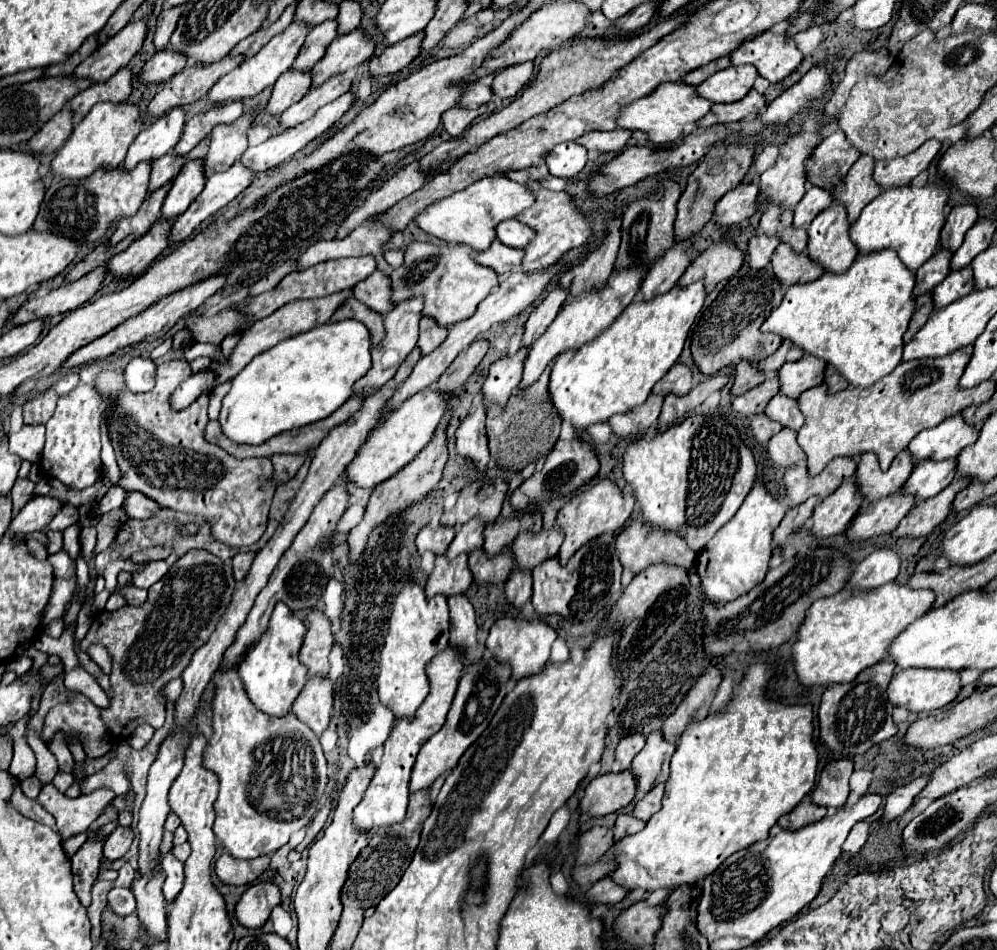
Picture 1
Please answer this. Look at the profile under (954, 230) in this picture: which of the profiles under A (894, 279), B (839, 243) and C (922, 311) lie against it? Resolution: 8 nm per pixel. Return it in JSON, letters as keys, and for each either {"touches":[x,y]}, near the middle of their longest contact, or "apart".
{"A":"apart","B":"apart","C":"apart"}

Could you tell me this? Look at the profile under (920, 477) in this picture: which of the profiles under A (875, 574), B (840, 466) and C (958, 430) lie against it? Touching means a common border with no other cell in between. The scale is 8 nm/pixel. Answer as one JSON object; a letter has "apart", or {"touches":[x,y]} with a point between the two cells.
{"A":"apart","B":"apart","C":{"touches":[935,459]}}

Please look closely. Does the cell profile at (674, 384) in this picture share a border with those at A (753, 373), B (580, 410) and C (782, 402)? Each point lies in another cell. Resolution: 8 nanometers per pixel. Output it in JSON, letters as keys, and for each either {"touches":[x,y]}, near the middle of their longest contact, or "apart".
{"A":"apart","B":{"touches":[662,376]},"C":"apart"}

